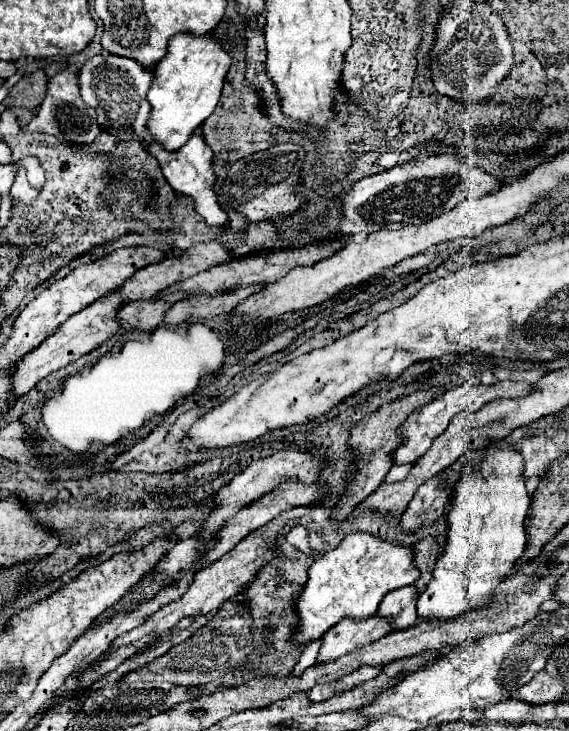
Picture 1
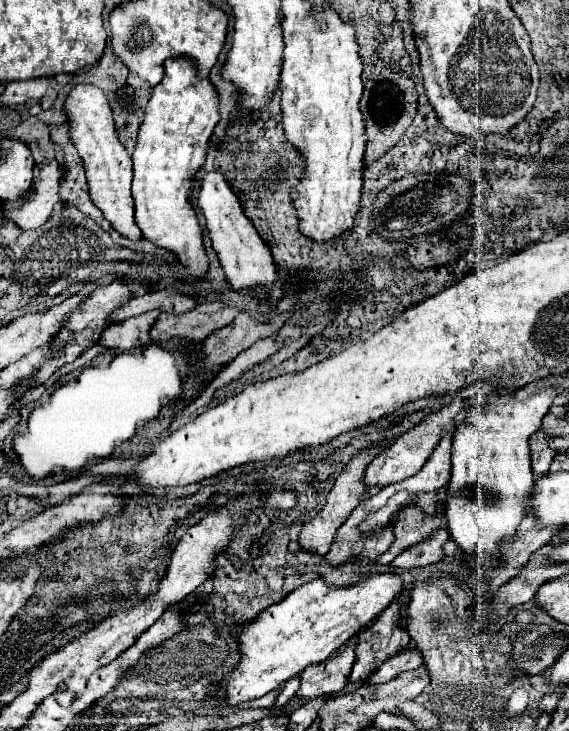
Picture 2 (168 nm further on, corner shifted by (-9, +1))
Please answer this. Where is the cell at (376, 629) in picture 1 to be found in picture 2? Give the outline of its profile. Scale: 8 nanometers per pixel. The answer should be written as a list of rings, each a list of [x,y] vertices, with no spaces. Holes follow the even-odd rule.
[[[348,645],[336,657],[330,657],[324,663],[306,667],[306,671],[300,677],[300,689],[296,691],[294,697],[300,703],[308,703],[322,695],[330,697],[334,693],[340,693],[342,687],[346,687],[348,683],[348,675],[354,659],[356,659],[354,645]]]

